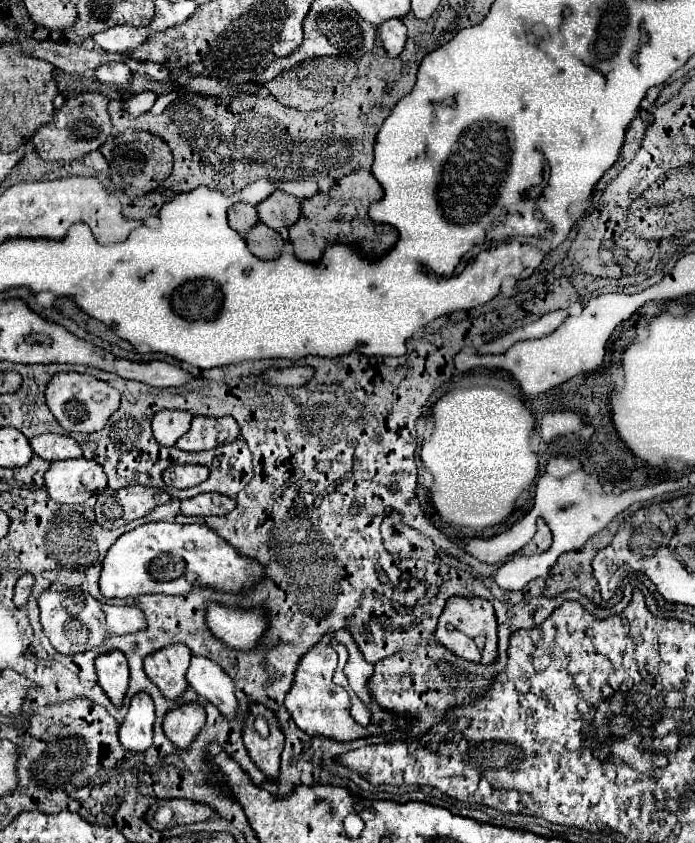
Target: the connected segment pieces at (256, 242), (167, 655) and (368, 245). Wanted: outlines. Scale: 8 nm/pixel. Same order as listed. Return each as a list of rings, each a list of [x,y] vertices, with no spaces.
[[[255,224],[247,232],[245,242],[247,242],[249,250],[257,258],[261,258],[261,260],[273,260],[273,258],[277,258],[283,252],[283,244],[285,244],[283,238],[279,236],[279,232],[271,230],[265,224]]]
[[[185,644],[165,646],[145,658],[145,674],[165,698],[175,700],[189,686],[185,670],[189,668],[191,658],[193,652]]]
[[[355,170],[353,174],[341,178],[329,192],[319,192],[311,198],[305,198],[301,202],[301,218],[289,228],[289,240],[295,248],[295,256],[299,260],[317,262],[327,242],[357,244],[365,256],[385,254],[397,242],[397,232],[393,226],[373,222],[367,214],[369,204],[381,198],[383,188],[369,170]]]

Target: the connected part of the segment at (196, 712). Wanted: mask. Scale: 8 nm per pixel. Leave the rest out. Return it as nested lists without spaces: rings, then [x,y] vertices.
[[[187,704],[179,710],[171,710],[163,720],[165,736],[179,748],[187,750],[205,724],[205,710],[201,704]]]

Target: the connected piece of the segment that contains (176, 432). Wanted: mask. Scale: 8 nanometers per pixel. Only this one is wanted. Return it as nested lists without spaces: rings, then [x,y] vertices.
[[[161,410],[153,416],[153,436],[161,446],[175,446],[175,442],[189,430],[191,414],[185,410]]]

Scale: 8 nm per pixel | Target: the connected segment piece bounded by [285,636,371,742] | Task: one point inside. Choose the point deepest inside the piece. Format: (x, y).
(318, 706)

